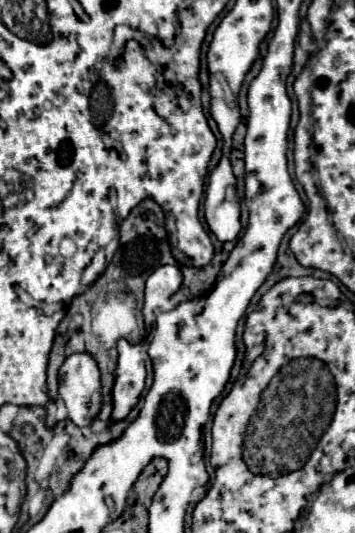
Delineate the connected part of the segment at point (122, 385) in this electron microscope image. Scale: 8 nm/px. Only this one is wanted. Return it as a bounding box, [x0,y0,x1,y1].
[114,339,146,421]

